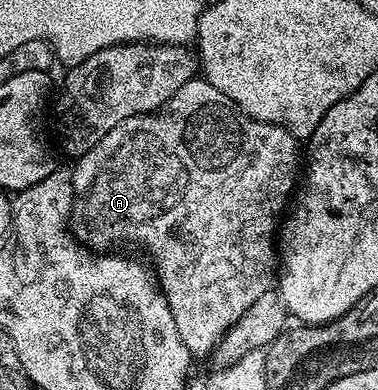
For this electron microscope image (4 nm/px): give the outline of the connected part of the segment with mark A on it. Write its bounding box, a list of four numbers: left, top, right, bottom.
[73,76,301,355]

